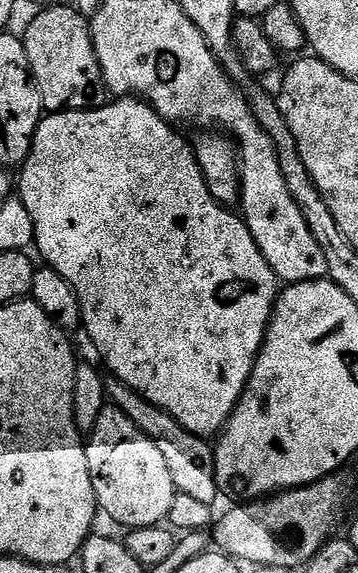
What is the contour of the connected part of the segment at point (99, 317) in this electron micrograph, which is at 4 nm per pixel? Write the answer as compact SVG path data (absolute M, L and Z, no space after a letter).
M118 97L110 102L107 102L101 107L94 108L92 111L55 111L43 117L38 123L38 128L34 134L34 140L30 146L30 151L26 154L26 161L21 164L20 172L22 171L22 176L16 179L16 191L24 201L24 205L28 209L28 214L32 216L34 247L36 251L42 254L41 262L45 264L45 266L51 267L56 273L60 273L60 277L64 277L64 281L68 281L68 285L72 285L72 289L78 294L80 309L82 310L82 327L84 328L84 332L86 331L87 337L90 338L91 345L98 350L99 357L106 362L107 368L105 367L105 370L107 372L110 370L109 374L113 376L113 378L121 381L125 387L131 387L137 395L144 397L152 405L164 409L164 413L176 417L176 421L180 421L180 425L184 425L184 429L188 429L192 433L196 433L203 437L214 437L225 427L227 421L230 419L230 415L236 409L236 405L240 401L240 397L244 393L248 381L252 377L252 369L258 360L258 354L262 348L262 343L266 340L266 330L270 324L270 318L274 316L274 305L277 303L280 294L280 281L276 277L276 273L272 273L268 261L264 261L264 253L258 251L256 241L252 237L252 233L248 229L248 225L241 214L234 212L233 215L233 213L230 212L233 210L227 209L223 204L218 203L212 197L212 193L208 189L208 185L202 176L198 158L194 156L193 146L191 146L189 142L186 144L185 141L174 132L177 130L175 130L171 124L167 123L166 120L161 119L161 117L151 109L149 103L143 103L142 100L137 97Z

